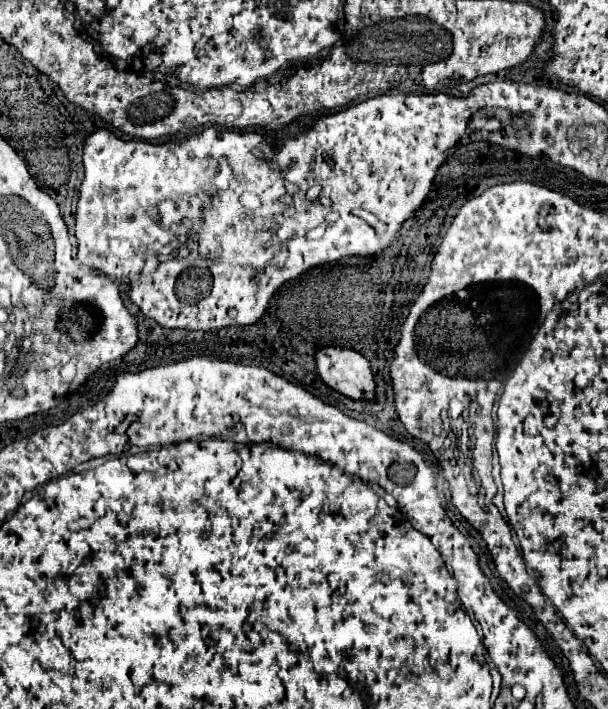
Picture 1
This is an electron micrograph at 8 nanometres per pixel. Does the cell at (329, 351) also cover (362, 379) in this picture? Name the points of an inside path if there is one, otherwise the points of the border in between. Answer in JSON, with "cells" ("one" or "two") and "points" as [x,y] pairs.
{"cells":"one","points":[[346,369]]}

